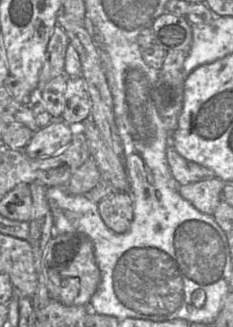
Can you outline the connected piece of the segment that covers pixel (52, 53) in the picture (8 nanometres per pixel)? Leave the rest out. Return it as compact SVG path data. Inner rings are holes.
M57 24L47 46L45 60L39 74L37 88L31 91L30 94L31 106L40 102L40 94L44 86L51 79L65 73L65 57L69 44L70 41L68 36Z

